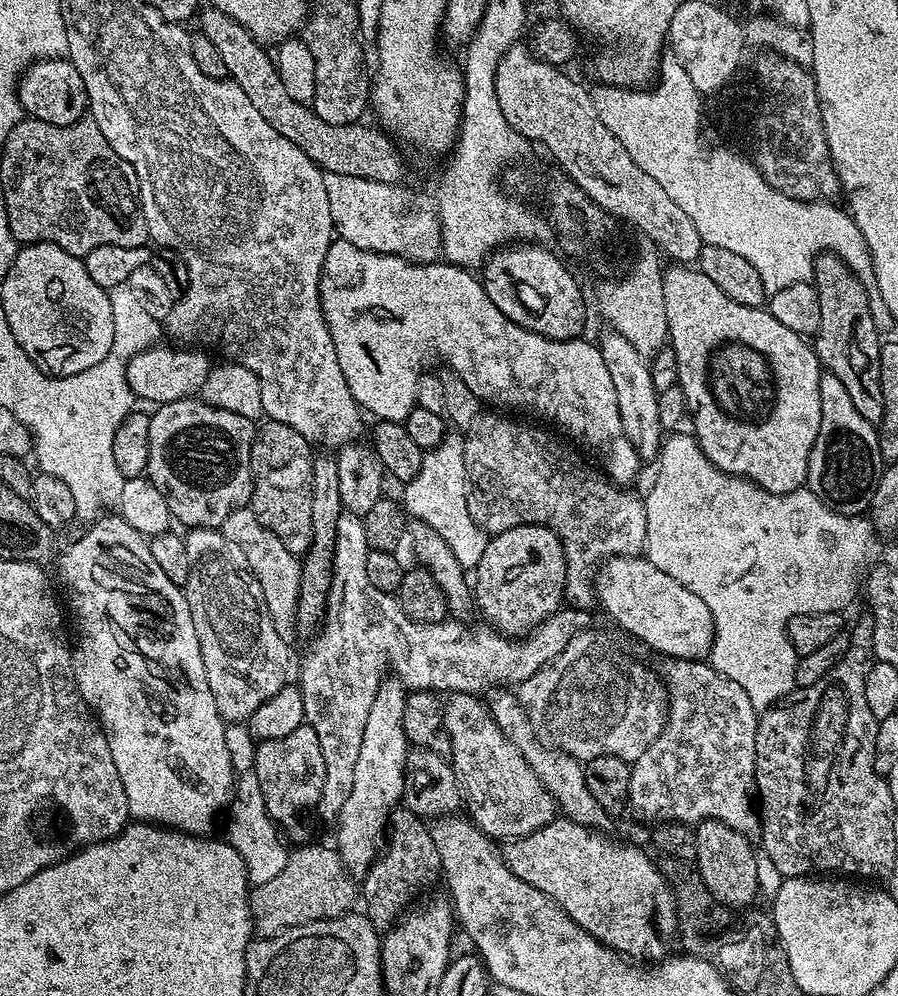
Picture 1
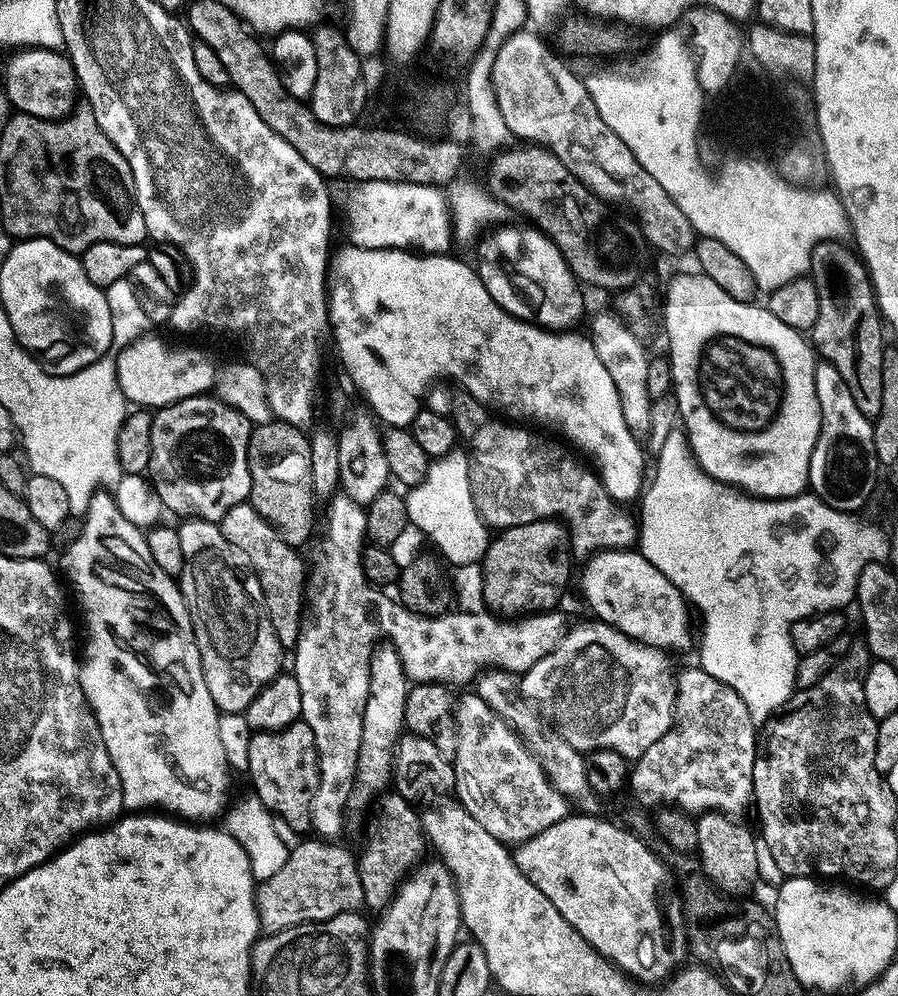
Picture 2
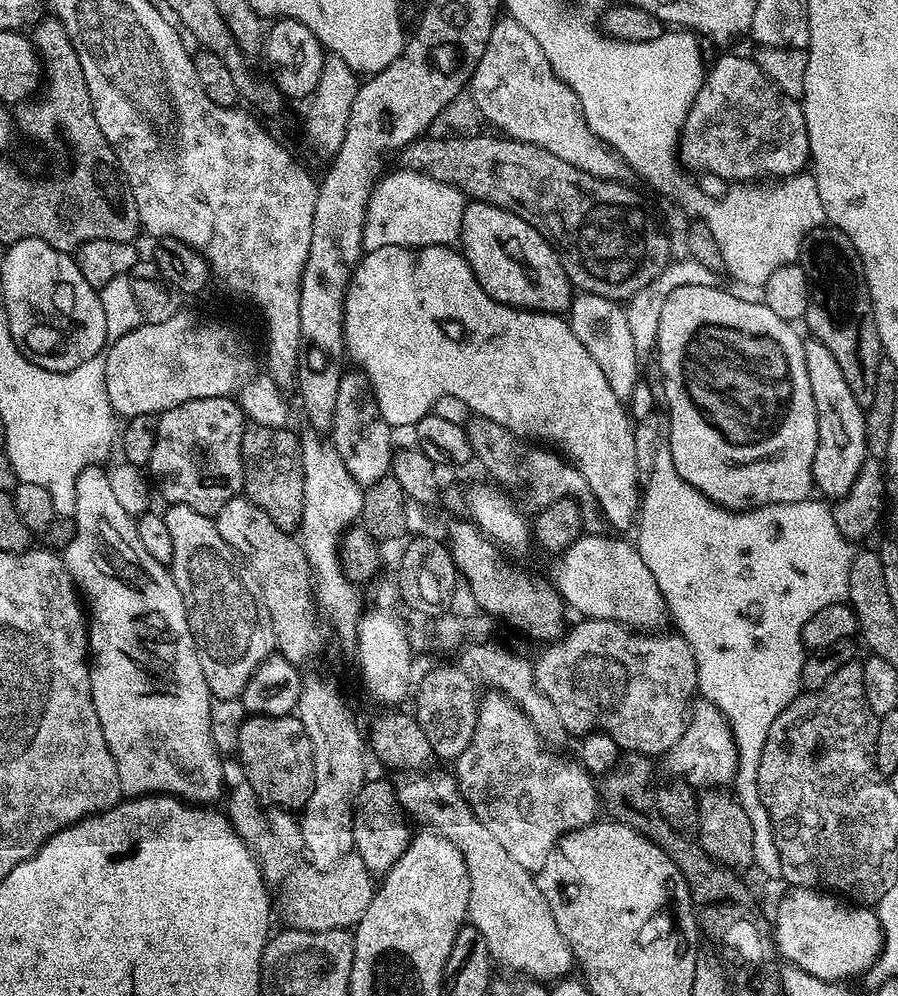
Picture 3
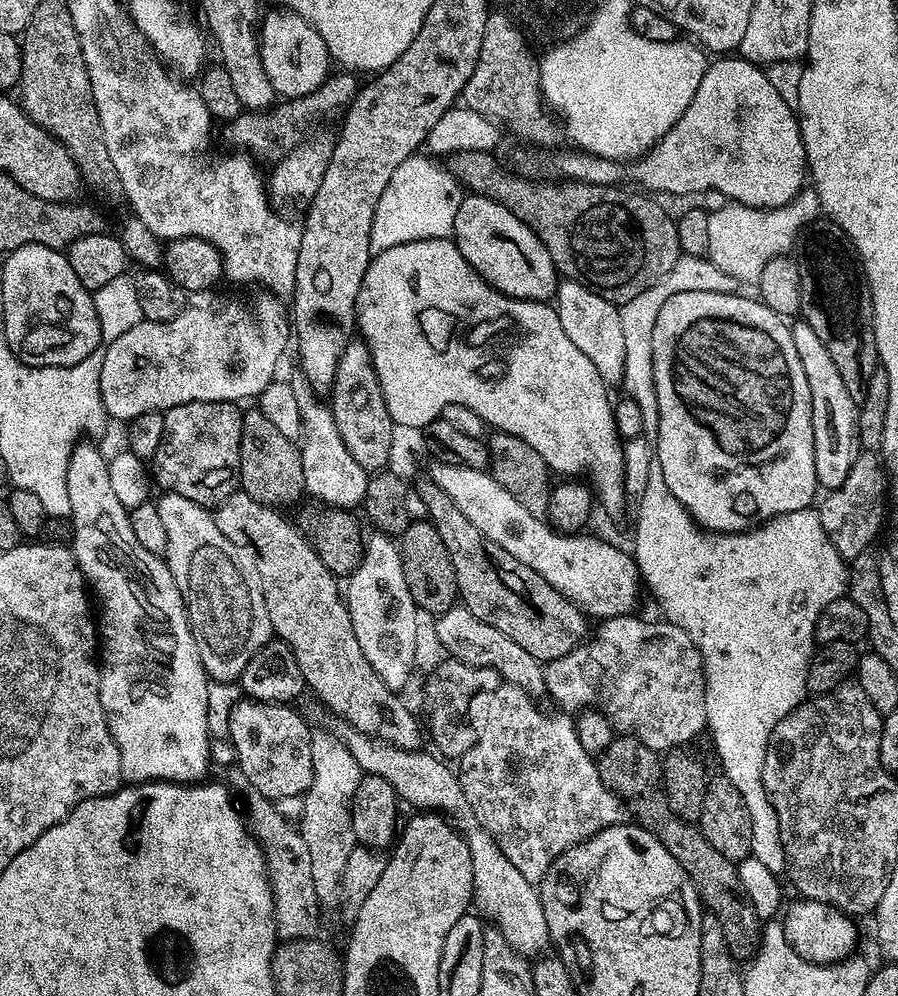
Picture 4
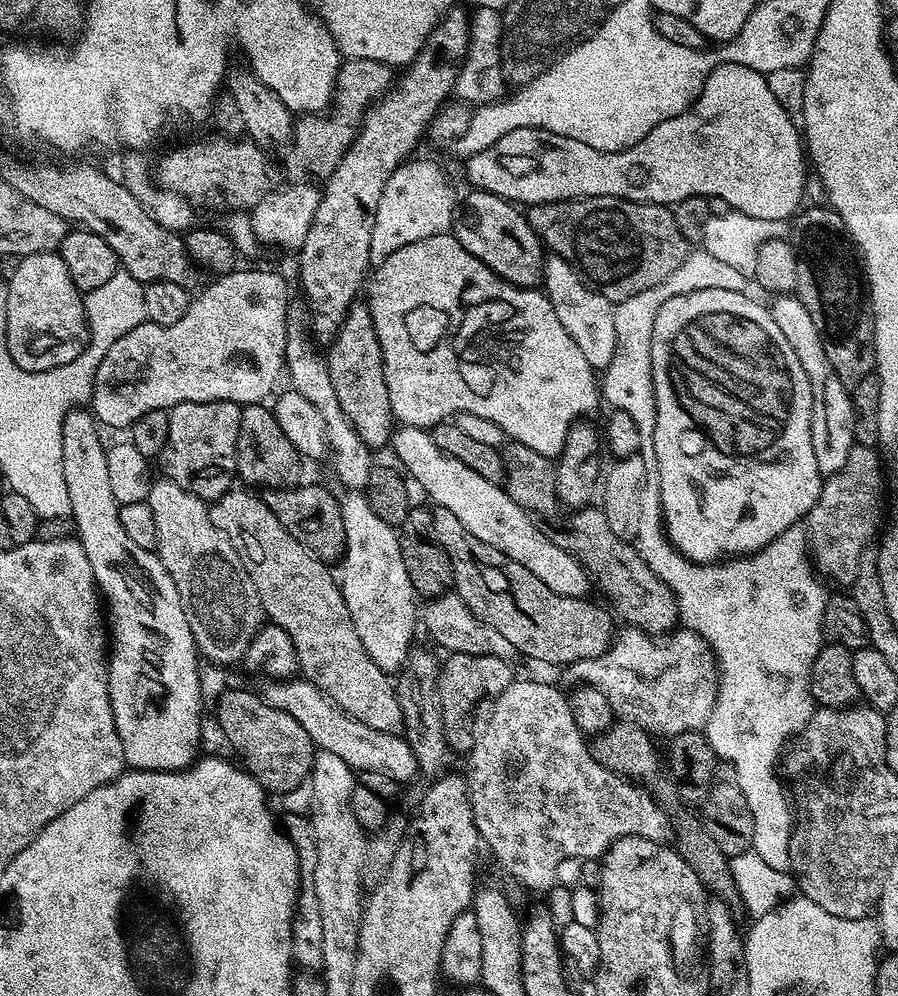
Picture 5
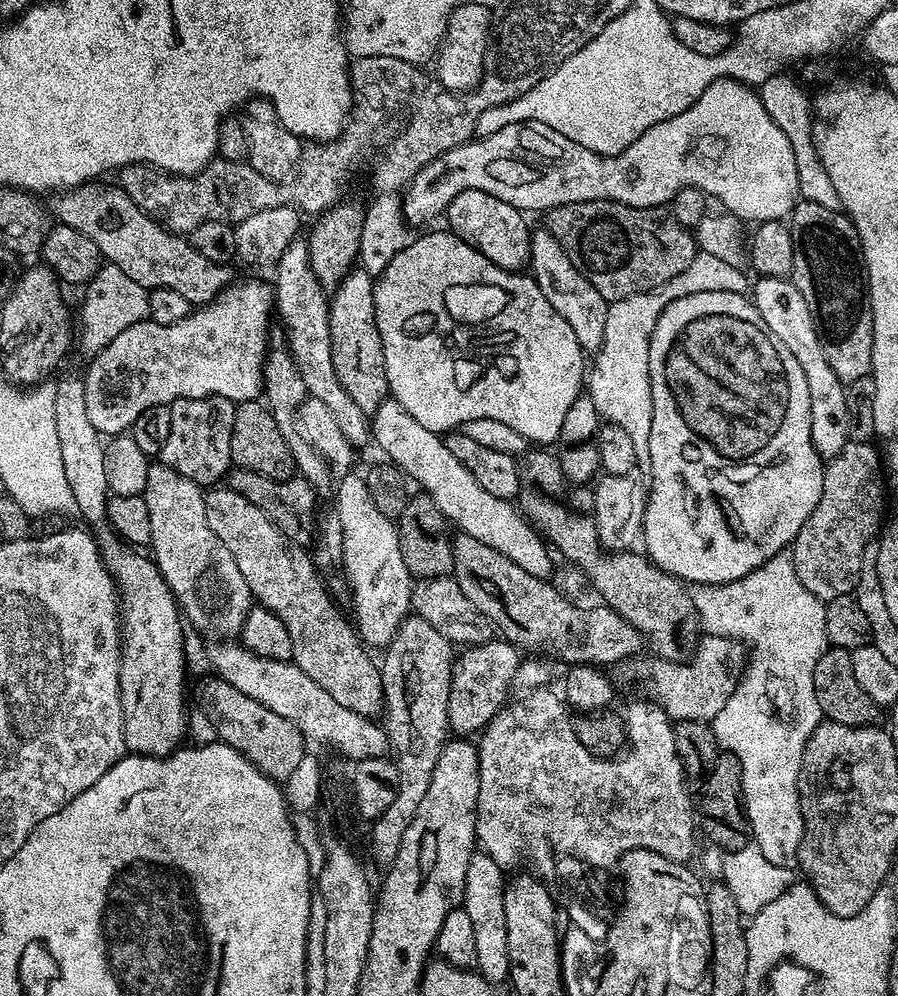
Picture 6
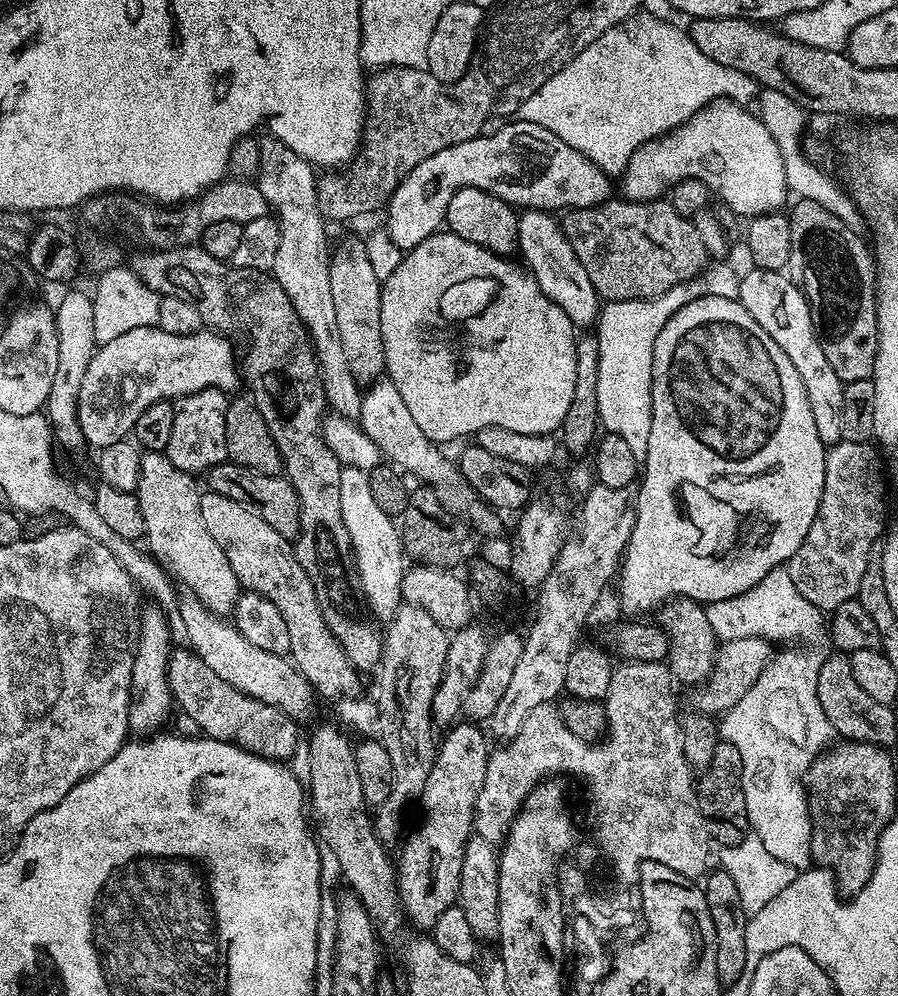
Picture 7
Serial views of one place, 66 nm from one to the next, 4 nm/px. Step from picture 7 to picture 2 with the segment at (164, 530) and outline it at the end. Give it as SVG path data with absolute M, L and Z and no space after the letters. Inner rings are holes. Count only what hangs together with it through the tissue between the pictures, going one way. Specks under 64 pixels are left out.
M195 518L185 519L181 524L184 525L179 525L178 531L182 550L191 555L185 559L178 583L202 658L206 690L210 690L210 698L214 698L221 713L242 714L265 685L281 675L278 634L274 634L274 626L257 597L248 593L243 578L222 557L204 552L207 548L225 547L219 527L213 521Z

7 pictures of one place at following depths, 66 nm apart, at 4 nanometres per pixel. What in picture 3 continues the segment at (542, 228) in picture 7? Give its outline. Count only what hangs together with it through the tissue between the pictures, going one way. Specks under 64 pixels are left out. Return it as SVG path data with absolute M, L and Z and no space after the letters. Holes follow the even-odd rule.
M580 292L573 295L566 319L574 330L574 338L578 338L578 342L582 342L582 346L586 346L590 358L594 358L594 362L598 362L602 374L606 374L614 394L618 394L620 400L628 402L636 384L642 380L642 374L640 374L642 356L635 350L634 337L630 334L625 309L610 298Z

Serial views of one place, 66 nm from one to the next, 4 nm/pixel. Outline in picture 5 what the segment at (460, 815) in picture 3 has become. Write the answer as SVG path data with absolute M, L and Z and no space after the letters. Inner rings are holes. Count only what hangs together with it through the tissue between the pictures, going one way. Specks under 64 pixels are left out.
M289 678L265 683L262 695L266 703L278 710L286 710L290 718L295 718L302 725L302 730L310 734L313 744L322 752L338 754L342 762L346 762L357 773L377 772L386 774L391 780L403 782L418 772L416 753L410 750L403 735L395 732L373 730L366 722L358 722L358 718L350 718L333 704L331 698L318 686L303 678Z

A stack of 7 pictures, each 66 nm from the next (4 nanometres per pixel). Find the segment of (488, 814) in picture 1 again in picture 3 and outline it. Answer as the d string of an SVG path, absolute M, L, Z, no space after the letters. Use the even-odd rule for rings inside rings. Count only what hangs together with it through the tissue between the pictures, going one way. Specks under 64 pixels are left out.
M488 694L480 701L476 715L474 738L470 746L462 750L460 757L454 761L454 775L460 783L460 793L466 798L470 810L498 838L502 850L518 862L526 871L535 873L544 865L552 849L559 844L567 832L584 828L597 819L596 811L601 811L601 797L598 795L598 784L592 773L580 765L579 759L563 760L551 752L549 745L540 739L534 730L530 718L512 700L503 694Z

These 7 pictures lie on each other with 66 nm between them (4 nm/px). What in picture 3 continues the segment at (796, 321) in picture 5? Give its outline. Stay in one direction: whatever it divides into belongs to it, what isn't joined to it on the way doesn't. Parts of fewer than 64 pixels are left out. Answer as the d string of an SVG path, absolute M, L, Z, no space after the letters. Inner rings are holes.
M814 338L805 339L804 357L806 374L810 377L810 394L814 394L818 418L818 446L814 450L812 482L821 497L835 502L850 494L865 460L869 459L864 425L865 409L854 402L854 394L846 383L834 354L830 354L822 342Z

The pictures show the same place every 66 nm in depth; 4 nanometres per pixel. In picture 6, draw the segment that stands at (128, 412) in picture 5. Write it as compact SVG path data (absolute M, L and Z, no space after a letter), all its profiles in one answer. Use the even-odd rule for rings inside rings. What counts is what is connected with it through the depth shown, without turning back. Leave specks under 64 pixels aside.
M250 280L242 284L233 282L227 288L215 296L210 303L199 305L192 310L184 320L174 322L172 325L159 325L152 319L143 320L134 326L126 326L126 330L122 330L122 334L118 334L118 338L114 338L114 342L110 342L110 346L106 346L102 351L95 353L91 357L92 365L88 368L88 373L83 373L84 393L86 394L86 414L90 418L90 423L94 426L94 430L100 432L101 437L113 438L115 436L127 433L131 429L134 418L138 418L138 414L142 414L142 410L150 410L150 406L162 406L167 404L171 406L175 400L182 398L206 398L207 396L221 396L233 403L242 401L250 401L257 399L264 388L264 362L266 360L266 352L268 350L268 324L270 318L269 312L273 311L275 305L275 291L268 283L258 280Z

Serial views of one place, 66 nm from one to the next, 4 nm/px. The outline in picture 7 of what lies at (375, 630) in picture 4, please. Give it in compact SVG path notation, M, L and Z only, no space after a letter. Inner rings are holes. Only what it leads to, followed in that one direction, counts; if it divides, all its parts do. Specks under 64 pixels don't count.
M341 467L338 494L342 498L342 522L346 522L346 530L352 543L352 554L356 561L359 591L362 596L364 591L363 599L366 601L367 611L377 621L387 622L400 609L402 580L406 571L404 543L400 541L397 521L388 516L386 510L380 509L374 499L374 493L370 490L368 473L362 470Z

